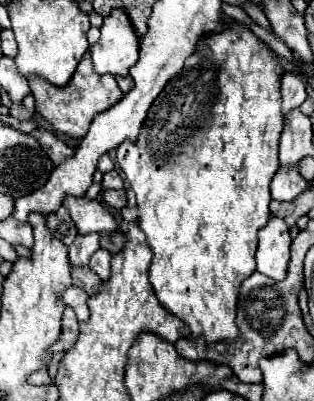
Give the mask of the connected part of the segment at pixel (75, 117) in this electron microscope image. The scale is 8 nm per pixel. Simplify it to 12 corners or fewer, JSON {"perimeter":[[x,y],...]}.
{"perimeter":[[81,58],[63,88],[29,76],[35,110],[83,138],[93,116],[123,96],[115,76]]}

